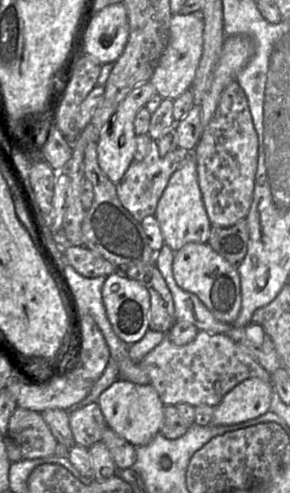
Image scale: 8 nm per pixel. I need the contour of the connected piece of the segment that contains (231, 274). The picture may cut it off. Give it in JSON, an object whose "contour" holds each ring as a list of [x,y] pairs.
{"contour":[[[188,243],[174,253],[172,271],[177,285],[195,294],[216,319],[233,322],[241,308],[240,277],[236,268],[207,243]]]}

